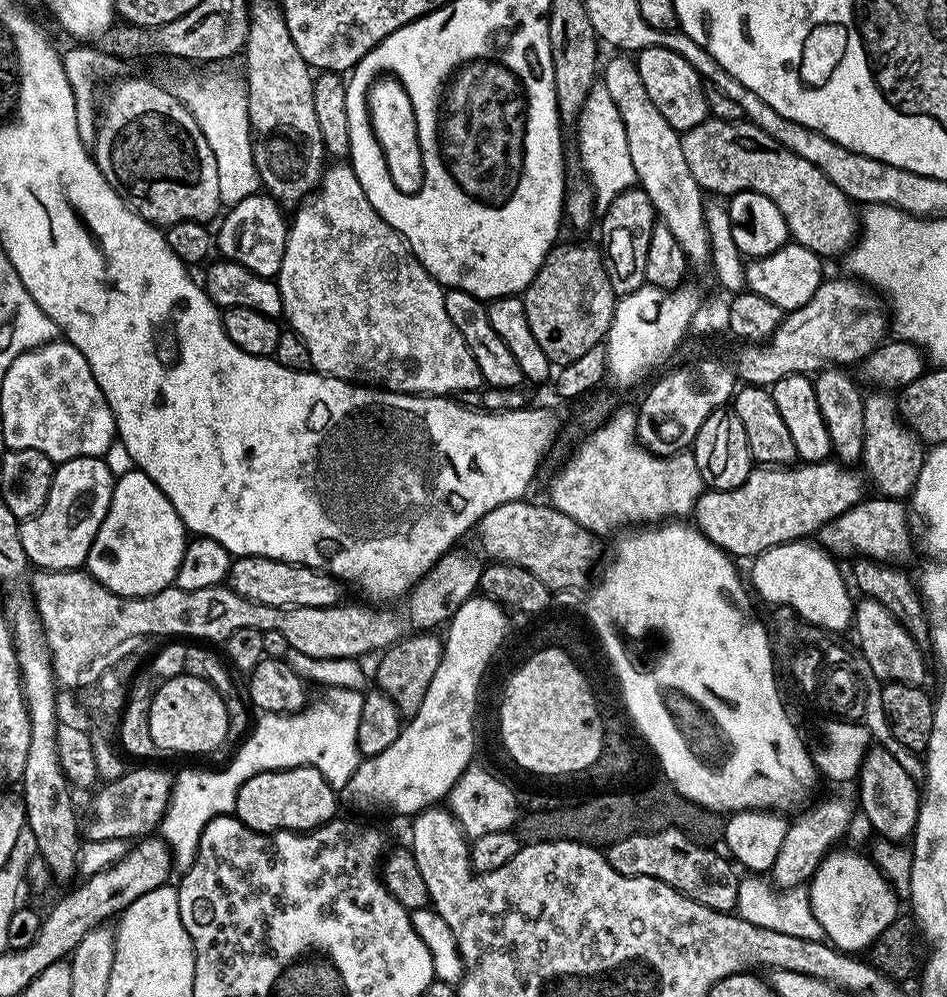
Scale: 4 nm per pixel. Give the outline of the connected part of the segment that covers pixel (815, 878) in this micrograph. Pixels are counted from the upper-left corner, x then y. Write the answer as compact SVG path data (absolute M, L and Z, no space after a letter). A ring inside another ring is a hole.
M839 850L829 852L818 866L816 873L812 875L810 893L813 914L821 924L825 937L842 952L860 954L863 953L860 952L863 948L864 951L871 949L872 943L897 920L898 897L887 878L876 868L875 862L863 851L852 851L856 852L839 852Z

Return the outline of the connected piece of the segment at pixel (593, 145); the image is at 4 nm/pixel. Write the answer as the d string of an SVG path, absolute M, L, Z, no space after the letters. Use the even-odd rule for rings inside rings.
M602 82L593 84L590 94L586 94L586 102L582 102L574 128L583 175L596 194L597 209L603 210L622 194L622 190L636 184L636 175L634 162L630 162L630 150L626 150L626 126L622 126L622 114L618 114L618 106L614 106L614 98L610 98L610 90L606 90Z

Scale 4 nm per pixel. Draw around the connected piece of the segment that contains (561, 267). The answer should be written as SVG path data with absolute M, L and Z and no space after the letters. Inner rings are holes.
M560 242L553 247L542 262L538 274L534 274L530 286L524 289L522 299L526 306L526 322L530 322L530 331L534 333L538 346L542 346L546 358L550 358L553 365L563 366L574 362L574 358L586 354L586 350L590 350L607 337L618 297L616 291L610 286L604 257L597 245L595 248L592 244L563 244Z

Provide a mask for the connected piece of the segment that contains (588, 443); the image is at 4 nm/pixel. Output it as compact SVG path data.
M632 409L622 410L615 414L615 412L605 419L603 424L597 425L591 432L593 432L580 446L579 450L575 452L574 456L565 464L564 468L559 472L555 478L552 488L550 490L550 498L548 498L551 507L559 510L560 513L566 514L567 517L573 518L584 529L594 532L598 536L603 536L604 533L618 529L620 526L632 524L628 526L646 526L649 524L658 524L668 519L683 519L684 515L688 515L695 509L697 498L705 491L706 485L701 476L701 471L698 470L698 464L695 455L688 450L678 452L670 456L658 456L649 451L644 445L638 443L636 439L637 428L637 413Z

